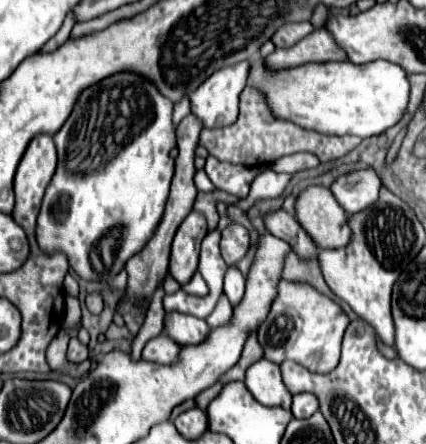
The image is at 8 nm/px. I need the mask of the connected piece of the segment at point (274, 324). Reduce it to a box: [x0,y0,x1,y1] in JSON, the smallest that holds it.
[257,281,347,373]

